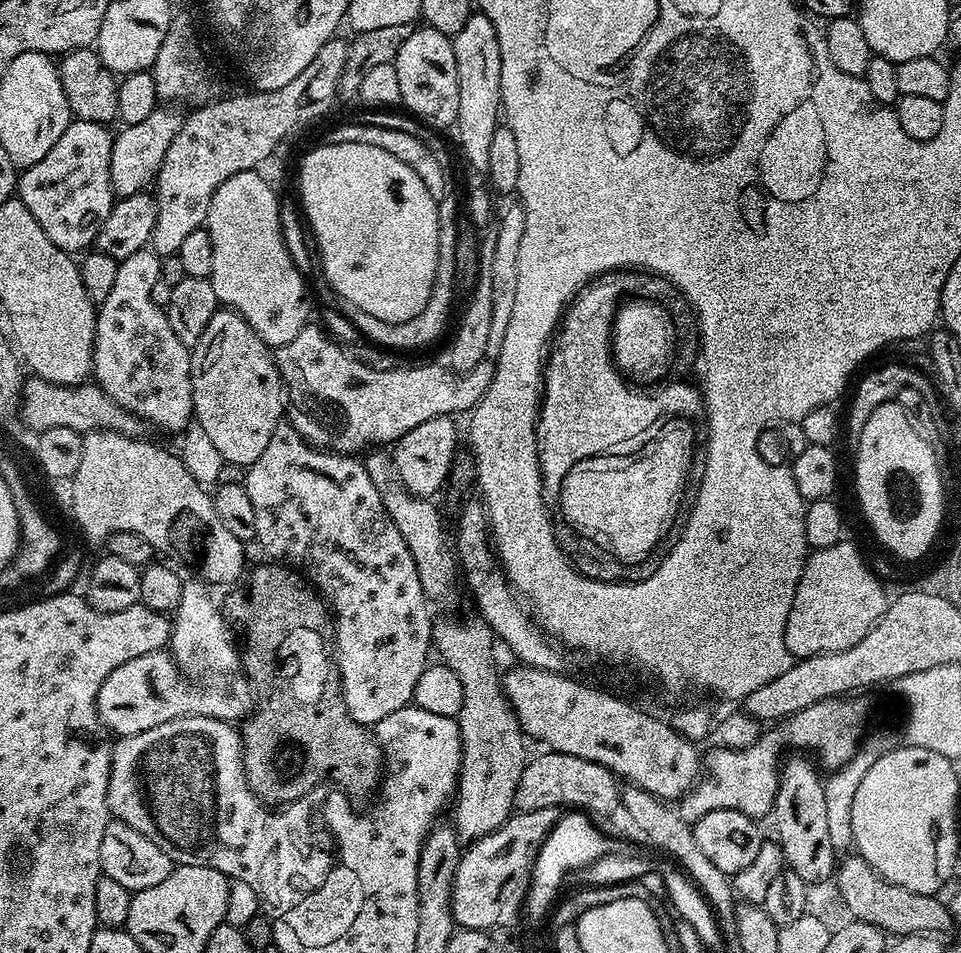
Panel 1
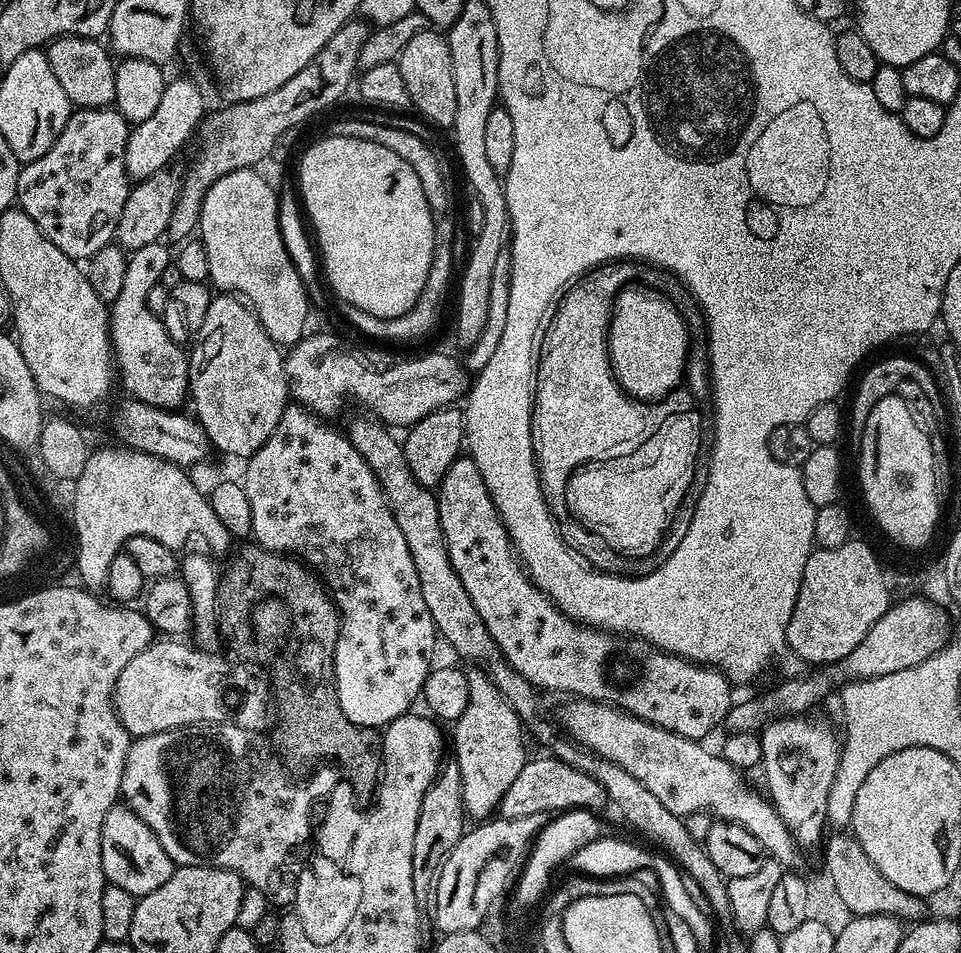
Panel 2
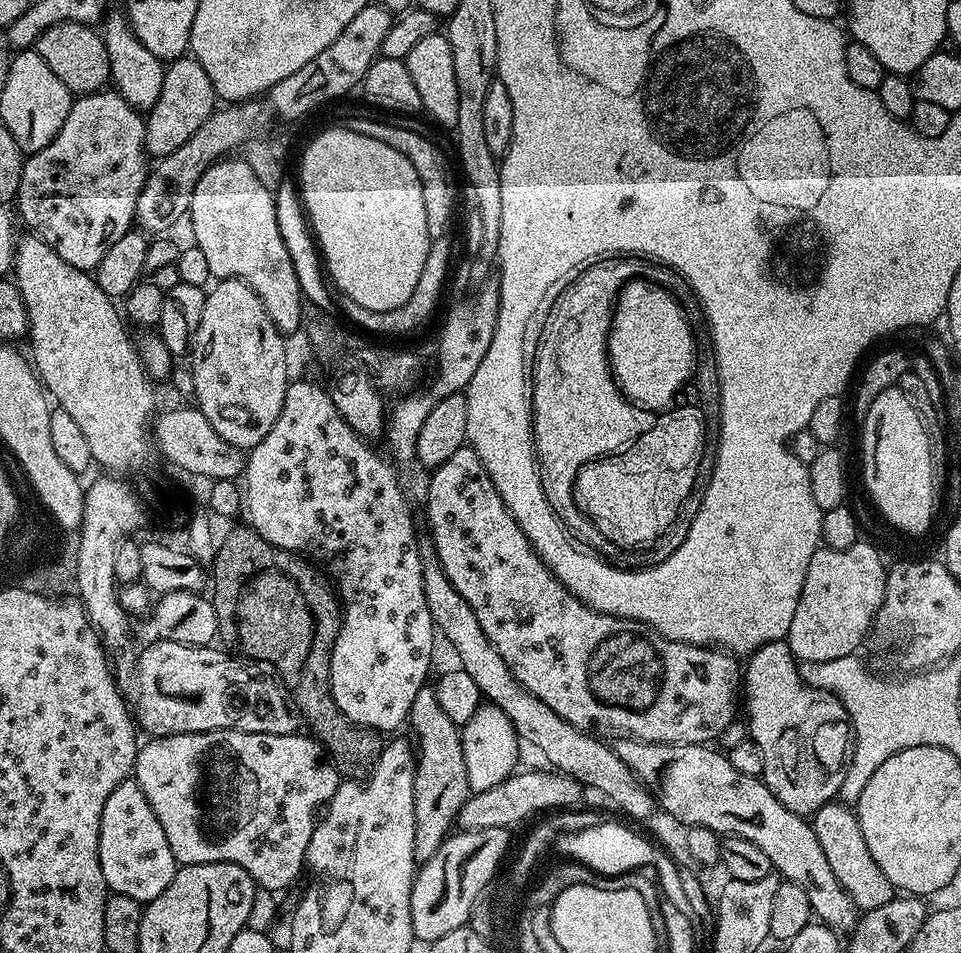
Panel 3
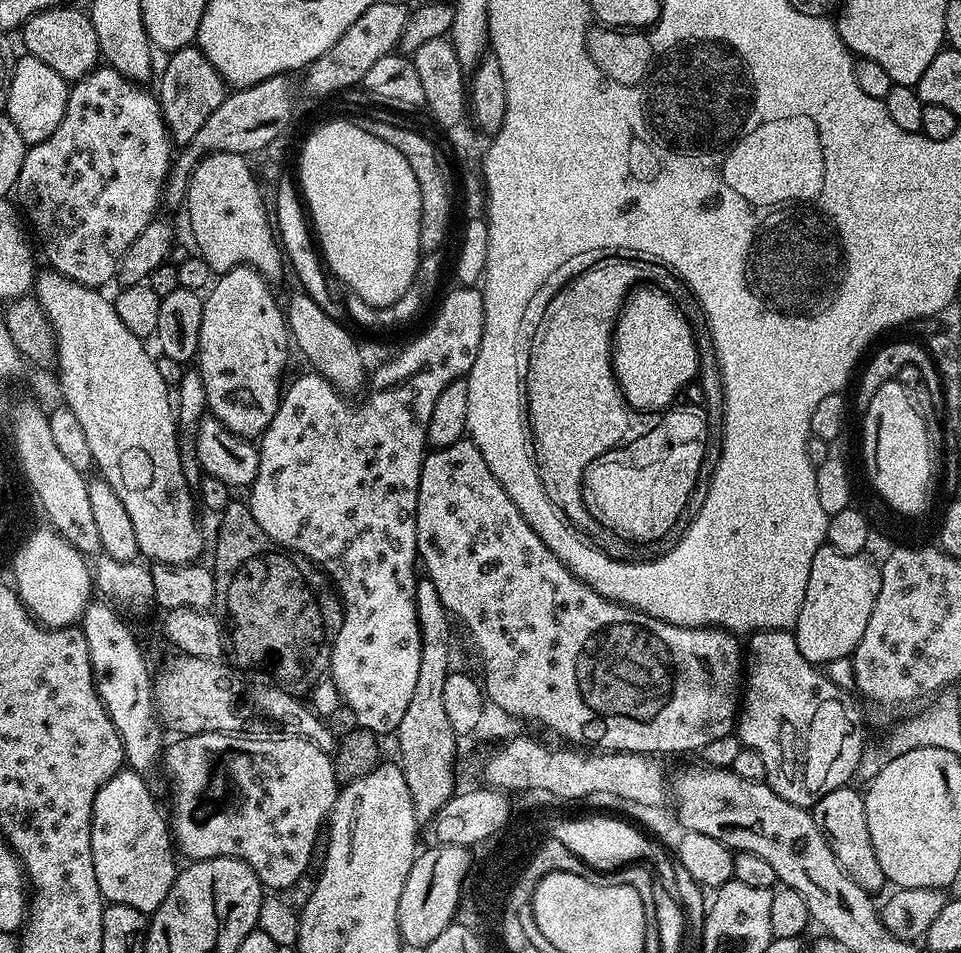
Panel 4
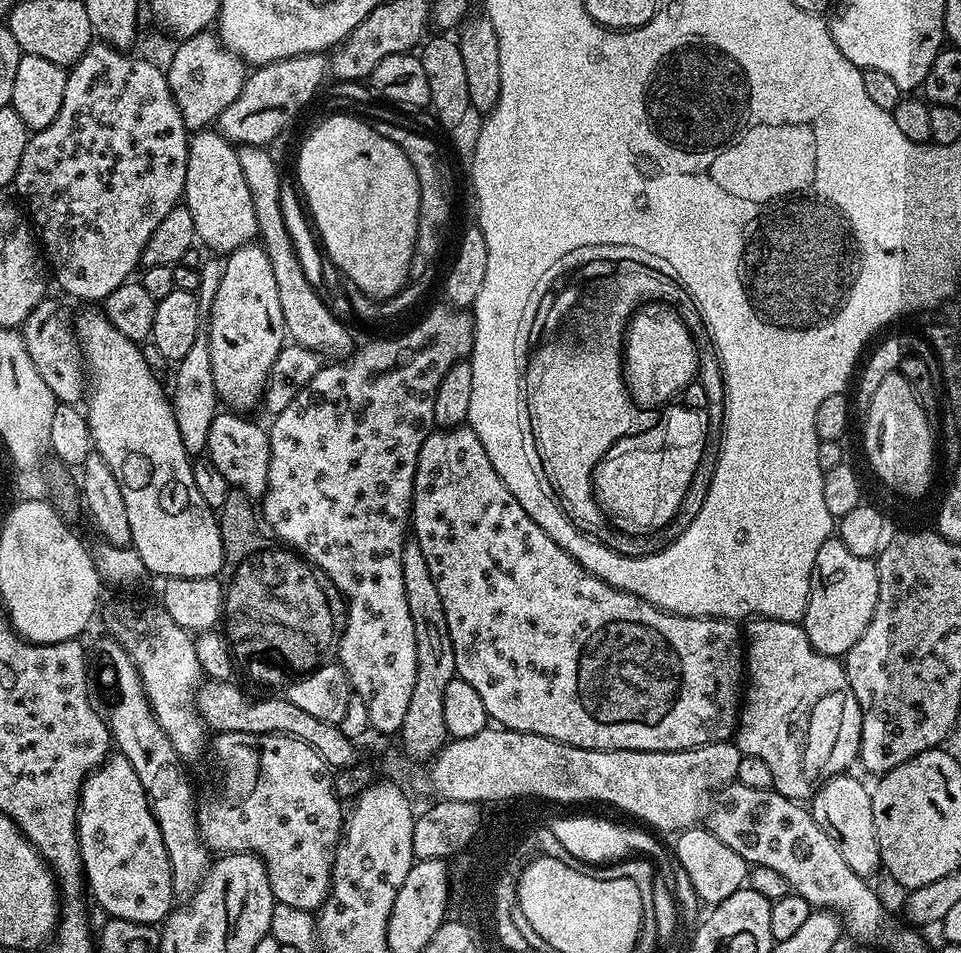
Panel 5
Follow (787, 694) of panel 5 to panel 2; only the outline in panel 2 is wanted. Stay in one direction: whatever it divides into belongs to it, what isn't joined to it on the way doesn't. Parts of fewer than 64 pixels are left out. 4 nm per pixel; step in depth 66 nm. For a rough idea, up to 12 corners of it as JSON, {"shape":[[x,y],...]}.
{"shape":[[816,714],[759,733],[767,799],[801,849],[825,839],[841,737]]}

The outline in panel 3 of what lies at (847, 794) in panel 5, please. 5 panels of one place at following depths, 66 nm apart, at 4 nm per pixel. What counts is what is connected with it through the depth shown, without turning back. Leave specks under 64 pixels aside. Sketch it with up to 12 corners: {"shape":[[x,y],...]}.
{"shape":[[833,802],[810,823],[857,909],[892,900],[856,813]]}

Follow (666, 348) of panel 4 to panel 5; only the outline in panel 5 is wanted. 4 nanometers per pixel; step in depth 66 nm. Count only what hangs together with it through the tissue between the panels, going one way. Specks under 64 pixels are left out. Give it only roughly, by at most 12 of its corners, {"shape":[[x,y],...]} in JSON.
{"shape":[[649,302],[624,329],[633,405],[667,405],[698,376],[679,314]]}

